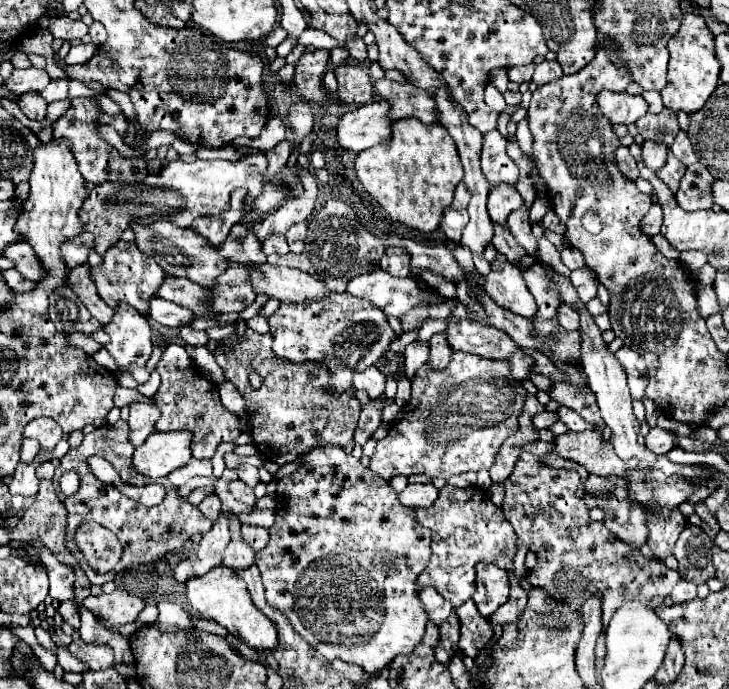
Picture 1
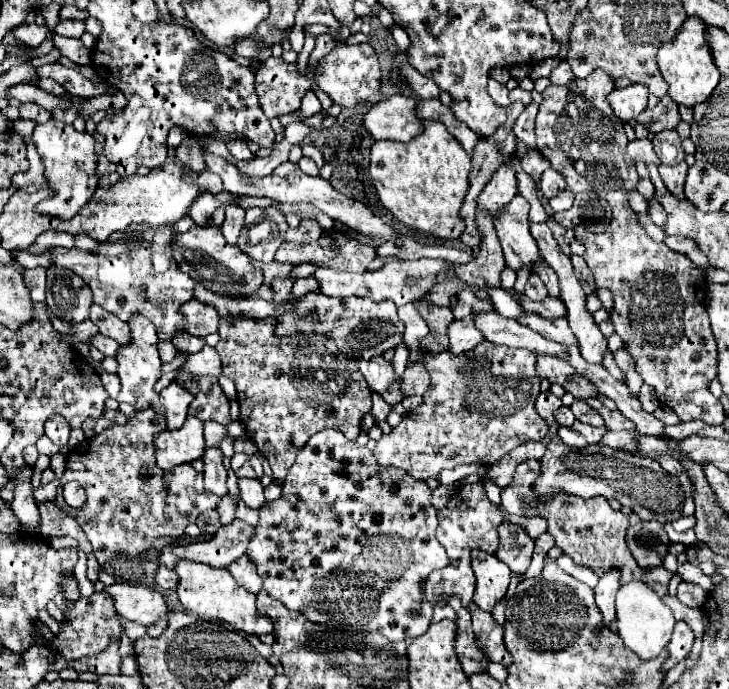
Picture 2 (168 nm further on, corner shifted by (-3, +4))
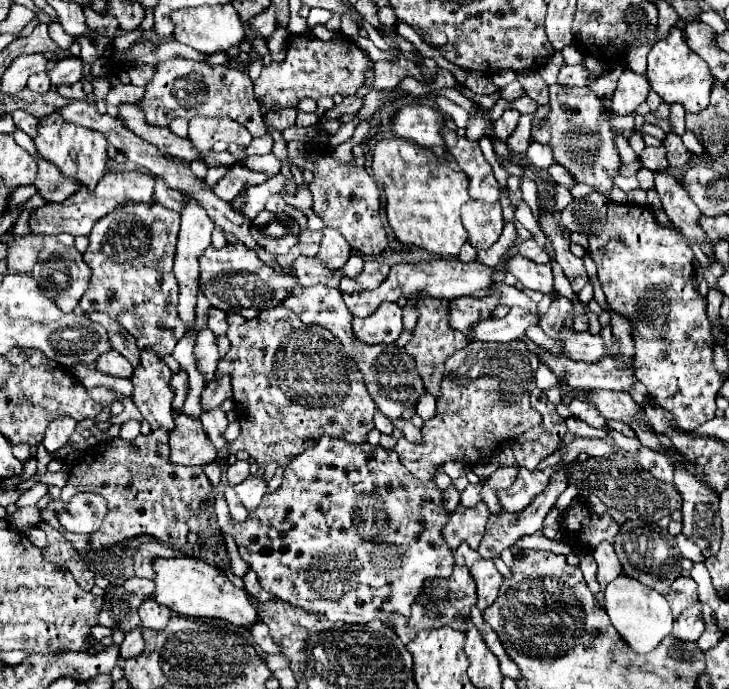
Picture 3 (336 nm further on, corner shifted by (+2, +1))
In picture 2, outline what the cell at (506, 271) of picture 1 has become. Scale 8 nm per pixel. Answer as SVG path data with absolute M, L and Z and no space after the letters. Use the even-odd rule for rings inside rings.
M524 313L524 317L518 319L522 325L528 325L532 331L540 333L542 337L562 343L562 345L578 345L574 333L568 327L568 321L564 317L560 319L542 319L536 313Z

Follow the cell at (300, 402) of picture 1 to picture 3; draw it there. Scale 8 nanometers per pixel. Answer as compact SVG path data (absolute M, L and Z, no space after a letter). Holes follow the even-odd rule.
M283 306L261 310L255 318L227 314L227 324L231 348L217 364L217 376L229 374L233 386L233 410L241 424L241 434L233 444L229 444L229 454L245 450L259 464L275 462L279 468L285 468L291 458L309 448L323 432L353 444L365 442L373 428L373 414L377 406L365 390L361 372L345 356L341 342L329 330L303 324L299 316Z

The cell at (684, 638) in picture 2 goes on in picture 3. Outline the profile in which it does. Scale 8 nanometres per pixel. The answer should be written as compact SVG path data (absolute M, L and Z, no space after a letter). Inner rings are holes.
M693 604L673 622L673 636L681 642L697 642L703 628L705 622L701 616L701 604Z

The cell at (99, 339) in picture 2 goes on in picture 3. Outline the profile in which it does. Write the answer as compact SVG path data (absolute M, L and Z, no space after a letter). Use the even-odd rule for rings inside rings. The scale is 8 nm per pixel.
M111 350L111 352L105 352L103 356L99 356L99 360L95 362L97 370L101 372L107 372L107 374L113 374L113 376L123 376L123 378L129 378L131 372L133 372L133 366L129 364L127 358L123 358L119 352Z

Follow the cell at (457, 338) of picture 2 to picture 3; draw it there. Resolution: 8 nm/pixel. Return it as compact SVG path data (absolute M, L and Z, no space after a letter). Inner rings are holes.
M511 308L505 318L487 318L481 322L475 322L471 326L469 342L513 342L525 336L525 328L531 324L537 324L539 316L523 310L523 308Z

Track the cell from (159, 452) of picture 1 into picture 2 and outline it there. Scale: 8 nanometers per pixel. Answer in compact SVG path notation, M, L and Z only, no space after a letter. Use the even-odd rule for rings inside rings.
M188 417L182 429L164 431L156 437L156 463L168 471L182 463L192 463L204 455L204 425L196 417Z

